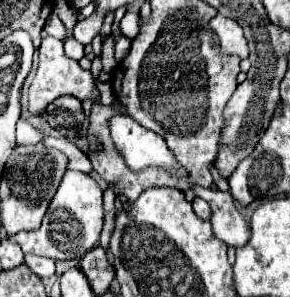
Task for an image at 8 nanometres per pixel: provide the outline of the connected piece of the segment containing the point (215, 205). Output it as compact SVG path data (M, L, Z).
M193 187L193 191L197 197L205 199L211 205L211 211L213 211L211 225L217 239L227 243L229 247L239 247L249 241L251 227L237 211L231 193L211 191L211 189L201 189L201 187Z

